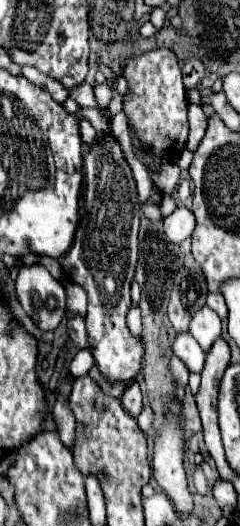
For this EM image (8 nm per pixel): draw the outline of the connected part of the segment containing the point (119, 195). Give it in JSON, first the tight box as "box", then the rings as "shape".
{"box":[59,137,143,381],"shape":[[[103,137],[103,143],[95,143],[89,153],[85,155],[85,203],[81,209],[81,221],[75,233],[75,241],[65,257],[59,259],[59,265],[63,267],[63,273],[77,285],[81,285],[87,291],[87,349],[93,355],[95,367],[99,373],[111,381],[131,381],[139,373],[141,359],[143,359],[143,339],[135,339],[125,323],[127,311],[131,307],[131,281],[137,265],[137,231],[139,231],[139,217],[141,217],[141,205],[137,199],[137,187],[131,173],[131,167],[127,165],[123,157],[123,149],[117,141]]]}

